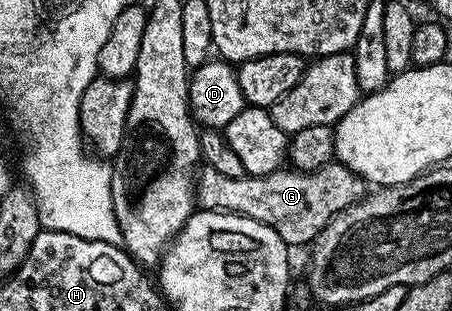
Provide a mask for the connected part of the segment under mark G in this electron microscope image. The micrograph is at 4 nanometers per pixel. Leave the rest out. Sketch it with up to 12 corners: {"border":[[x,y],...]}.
{"border":[[337,162],[311,172],[196,176],[199,209],[235,212],[309,245],[361,200]]}

